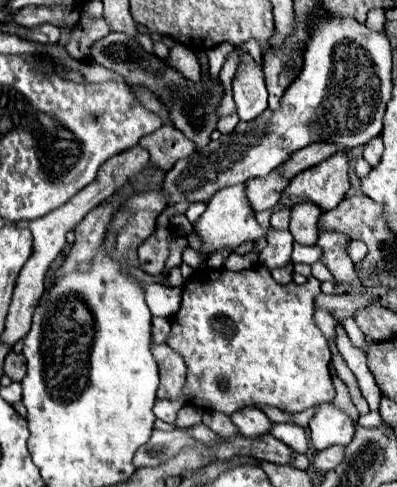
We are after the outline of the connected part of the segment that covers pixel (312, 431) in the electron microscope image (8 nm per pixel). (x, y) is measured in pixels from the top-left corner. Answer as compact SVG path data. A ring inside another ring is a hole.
M323 402L317 406L315 416L309 420L309 436L315 450L325 450L329 446L347 446L355 434L355 424L351 416L337 408L333 402Z

